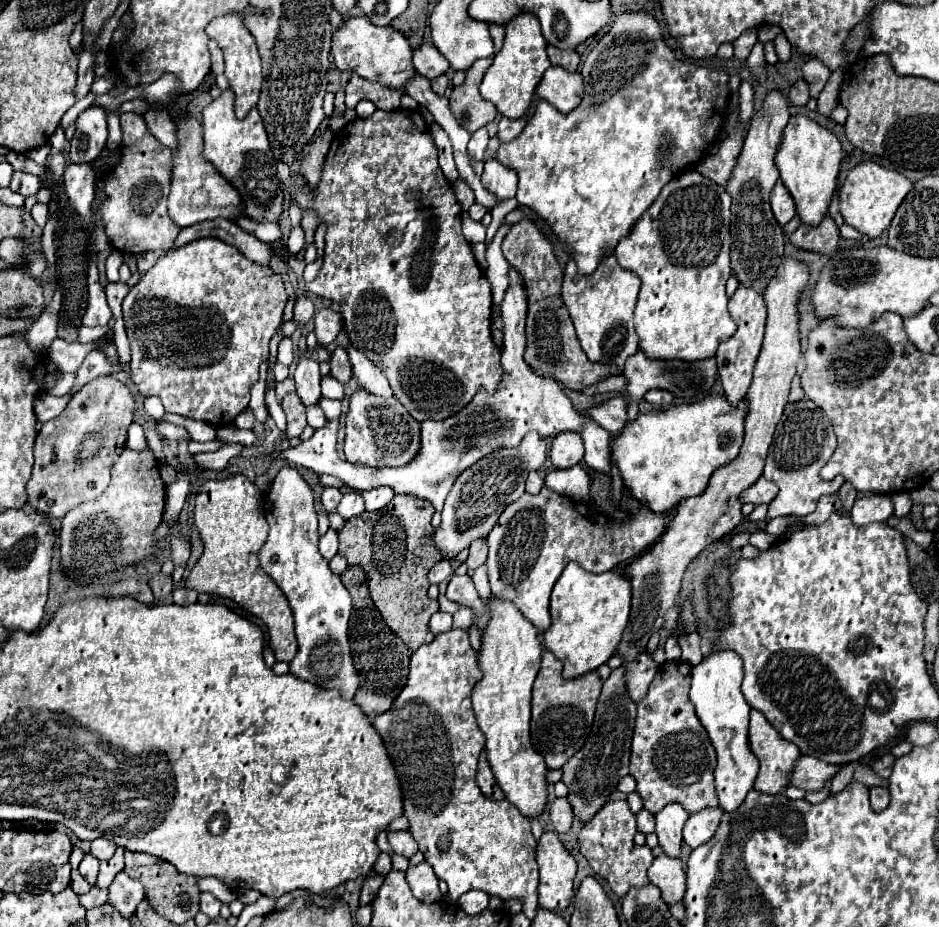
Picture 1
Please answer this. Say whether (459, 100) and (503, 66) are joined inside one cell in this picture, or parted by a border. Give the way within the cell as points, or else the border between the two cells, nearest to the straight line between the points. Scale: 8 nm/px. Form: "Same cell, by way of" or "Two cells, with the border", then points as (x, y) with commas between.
Two cells, with the border (493, 57), (492, 66), (486, 71), (479, 90), (484, 99), (487, 99), (496, 106), (499, 114)

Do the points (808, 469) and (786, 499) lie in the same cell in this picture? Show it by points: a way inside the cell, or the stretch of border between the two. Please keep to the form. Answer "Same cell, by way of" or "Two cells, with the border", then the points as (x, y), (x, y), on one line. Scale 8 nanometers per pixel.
Same cell, by way of (789, 492)

